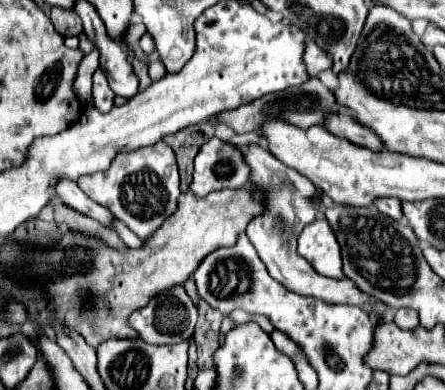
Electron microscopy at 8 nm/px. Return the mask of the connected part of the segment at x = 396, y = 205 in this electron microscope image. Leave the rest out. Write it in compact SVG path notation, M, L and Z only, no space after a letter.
M381 198L375 206L377 206L385 216L389 216L389 218L393 218L393 220L401 220L401 218L403 218L401 202L395 200L395 198Z

